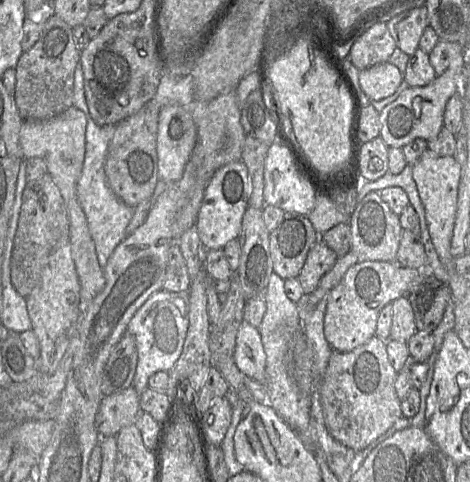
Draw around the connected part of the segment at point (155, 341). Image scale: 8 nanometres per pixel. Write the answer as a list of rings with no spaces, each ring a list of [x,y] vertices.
[[[159,290],[152,293],[136,311],[127,326],[135,338],[138,361],[132,386],[141,394],[148,387],[149,377],[157,371],[169,372],[181,355],[189,320],[188,292]]]

